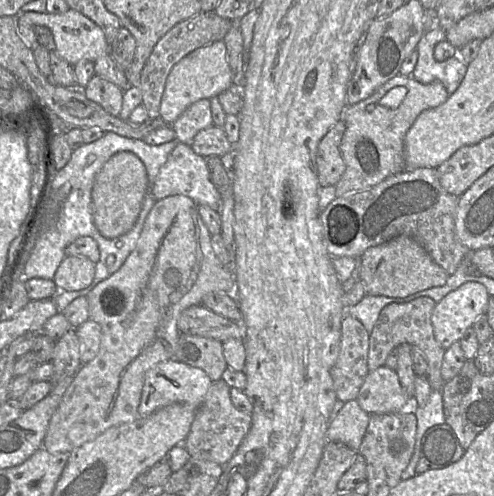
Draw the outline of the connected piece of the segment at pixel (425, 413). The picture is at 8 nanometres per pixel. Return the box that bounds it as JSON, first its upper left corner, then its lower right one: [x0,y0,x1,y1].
[410,390,445,461]

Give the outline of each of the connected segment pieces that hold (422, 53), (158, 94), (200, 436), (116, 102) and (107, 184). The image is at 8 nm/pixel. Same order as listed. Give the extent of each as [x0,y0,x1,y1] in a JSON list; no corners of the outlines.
[[411,24,468,96],[138,12,237,119],[183,380,252,465],[83,74,124,117],[91,151,148,239]]

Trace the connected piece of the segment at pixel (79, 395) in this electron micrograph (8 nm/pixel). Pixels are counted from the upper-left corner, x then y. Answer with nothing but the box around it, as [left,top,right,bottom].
[42,195,235,453]

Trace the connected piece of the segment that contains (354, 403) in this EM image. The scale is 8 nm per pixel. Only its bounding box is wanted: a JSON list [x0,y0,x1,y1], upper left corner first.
[326,400,370,450]

